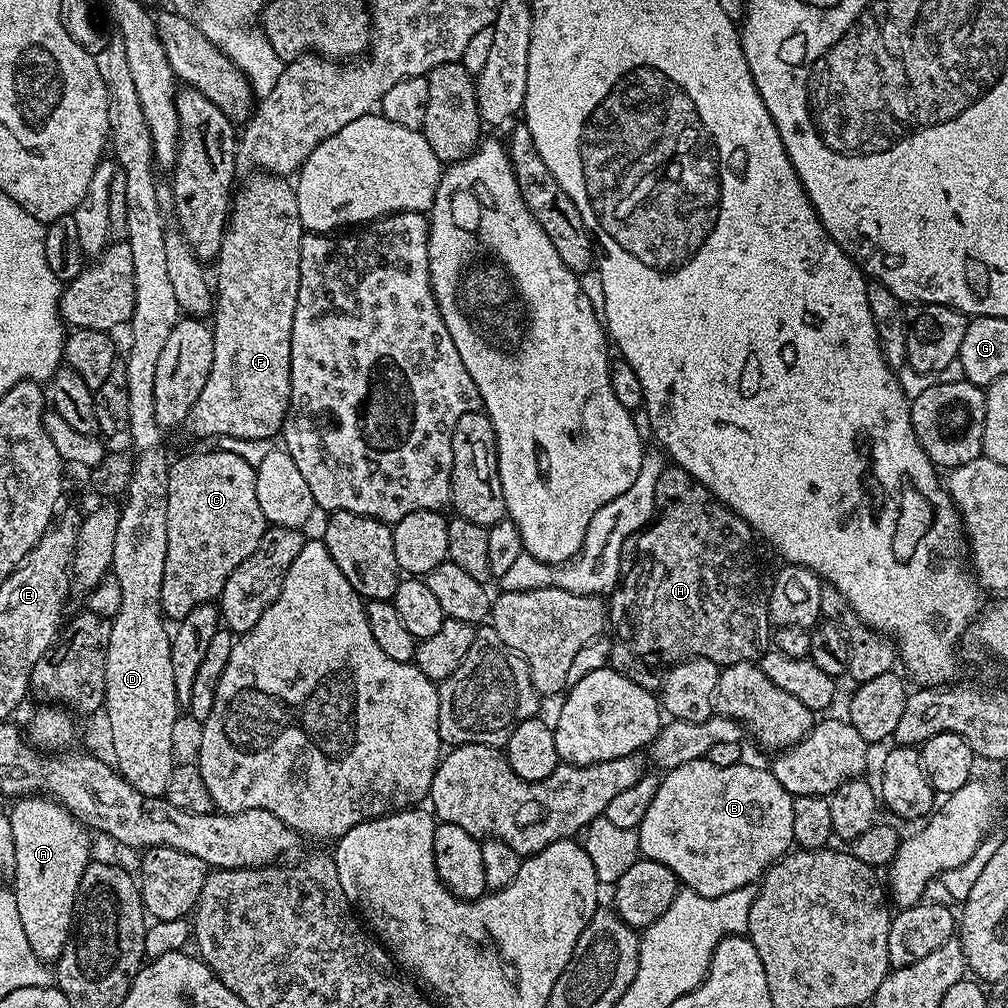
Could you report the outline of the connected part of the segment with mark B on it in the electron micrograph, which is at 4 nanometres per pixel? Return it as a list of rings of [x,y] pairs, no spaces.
[[[705,758],[667,769],[658,786],[658,794],[654,794],[654,802],[650,802],[650,810],[646,810],[646,818],[642,818],[638,829],[639,855],[645,860],[662,862],[683,887],[706,898],[718,898],[730,894],[730,890],[755,885],[769,866],[793,847],[792,798],[772,771],[767,767],[755,768],[747,762],[714,766],[714,762]]]

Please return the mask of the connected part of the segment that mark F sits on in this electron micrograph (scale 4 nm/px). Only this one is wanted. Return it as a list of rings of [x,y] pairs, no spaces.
[[[257,176],[257,180],[242,185],[237,196],[235,193],[230,223],[224,229],[224,241],[214,264],[214,362],[186,421],[186,428],[196,436],[272,440],[281,435],[288,416],[290,334],[294,330],[294,306],[298,306],[300,247],[306,233],[298,218],[295,187],[283,176]]]

